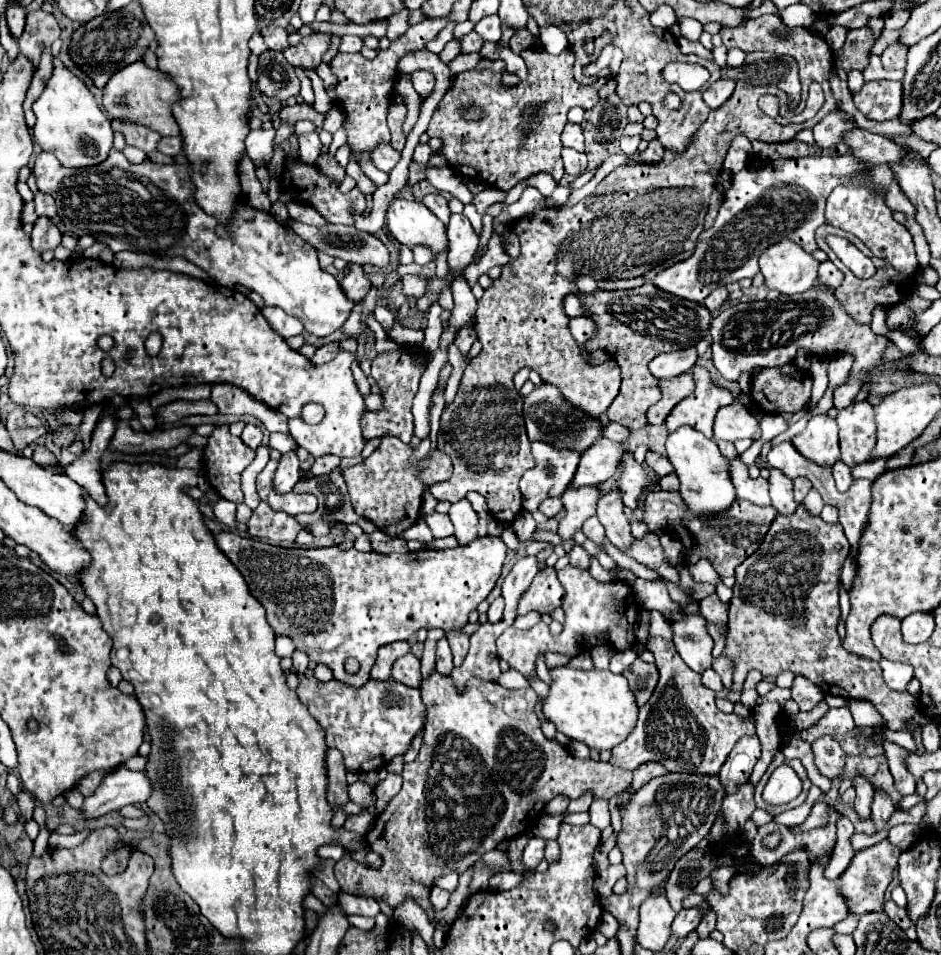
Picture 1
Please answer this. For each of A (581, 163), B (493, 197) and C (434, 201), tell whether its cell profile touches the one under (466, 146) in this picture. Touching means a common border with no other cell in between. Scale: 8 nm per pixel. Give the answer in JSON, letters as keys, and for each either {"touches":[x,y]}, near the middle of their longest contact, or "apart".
{"A":{"touches":[562,160]},"B":{"touches":[497,188]},"C":"apart"}

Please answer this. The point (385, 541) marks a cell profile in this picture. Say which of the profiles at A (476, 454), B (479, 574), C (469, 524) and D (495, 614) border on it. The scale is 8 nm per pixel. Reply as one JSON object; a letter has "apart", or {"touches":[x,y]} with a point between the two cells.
{"A":"apart","B":{"touches":[390,552]},"C":"apart","D":"apart"}

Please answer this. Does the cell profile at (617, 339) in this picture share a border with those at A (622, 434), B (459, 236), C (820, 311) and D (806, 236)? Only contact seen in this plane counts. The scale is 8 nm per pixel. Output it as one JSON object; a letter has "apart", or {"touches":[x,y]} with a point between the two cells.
{"A":{"touches":[621,424]},"B":"apart","C":{"touches":[709,325]},"D":{"touches":[675,295]}}

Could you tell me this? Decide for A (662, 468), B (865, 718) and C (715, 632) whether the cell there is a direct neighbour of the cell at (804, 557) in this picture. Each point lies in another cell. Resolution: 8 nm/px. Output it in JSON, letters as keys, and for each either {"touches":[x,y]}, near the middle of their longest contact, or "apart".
{"A":"apart","B":{"touches":[873,708]},"C":{"touches":[725,642]}}

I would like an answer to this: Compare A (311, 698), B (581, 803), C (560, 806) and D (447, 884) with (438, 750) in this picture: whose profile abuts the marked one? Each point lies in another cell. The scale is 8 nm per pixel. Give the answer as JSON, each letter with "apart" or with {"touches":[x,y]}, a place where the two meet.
{"A":{"touches":[424,709]},"B":{"touches":[584,794]},"C":{"touches":[556,796]},"D":{"touches":[444,874]}}

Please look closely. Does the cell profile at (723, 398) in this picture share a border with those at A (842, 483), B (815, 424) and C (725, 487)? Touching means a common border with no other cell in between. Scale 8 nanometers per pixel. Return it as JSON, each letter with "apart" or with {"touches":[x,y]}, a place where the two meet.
{"A":"apart","B":"apart","C":{"touches":[692,428]}}

